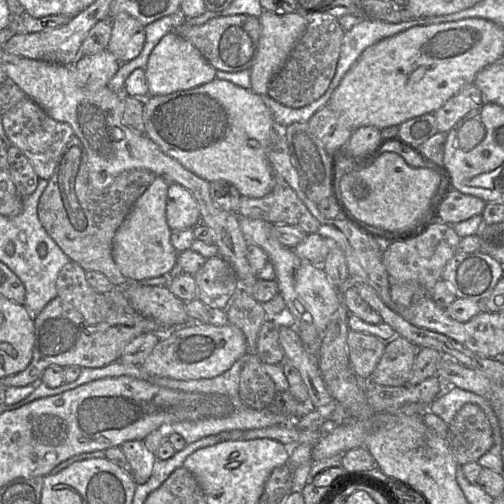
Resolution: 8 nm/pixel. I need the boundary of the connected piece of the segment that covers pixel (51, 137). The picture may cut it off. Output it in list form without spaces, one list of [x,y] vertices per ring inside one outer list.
[[[28,97],[2,113],[4,131],[11,145],[19,148],[31,162],[40,179],[49,180],[54,173],[64,146],[74,134],[71,126],[51,118],[37,103]]]

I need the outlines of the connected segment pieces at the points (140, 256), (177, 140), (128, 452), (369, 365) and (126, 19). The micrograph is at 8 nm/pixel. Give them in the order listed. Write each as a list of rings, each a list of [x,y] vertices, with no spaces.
[[[156,176],[154,181],[136,200],[115,233],[112,242],[112,256],[117,267],[128,281],[142,281],[148,278],[167,275],[176,263],[178,252],[171,243],[172,230],[166,220],[166,200],[169,184],[166,179]]]
[[[215,78],[209,83],[188,90],[168,95],[148,95],[145,98],[143,121],[144,134],[165,154],[180,162],[198,177],[210,183],[227,180],[242,196],[251,198],[261,198],[272,191],[274,178],[268,161],[268,152],[273,142],[275,122],[262,97],[251,89]]]
[[[130,440],[124,442],[120,448],[131,465],[136,484],[147,482],[158,460],[156,454],[146,447],[144,440]]]
[[[349,330],[347,336],[350,368],[360,379],[367,379],[375,370],[386,342],[370,333]]]
[[[121,13],[112,18],[112,32],[107,46],[120,63],[136,58],[145,43],[145,26],[133,16]]]

